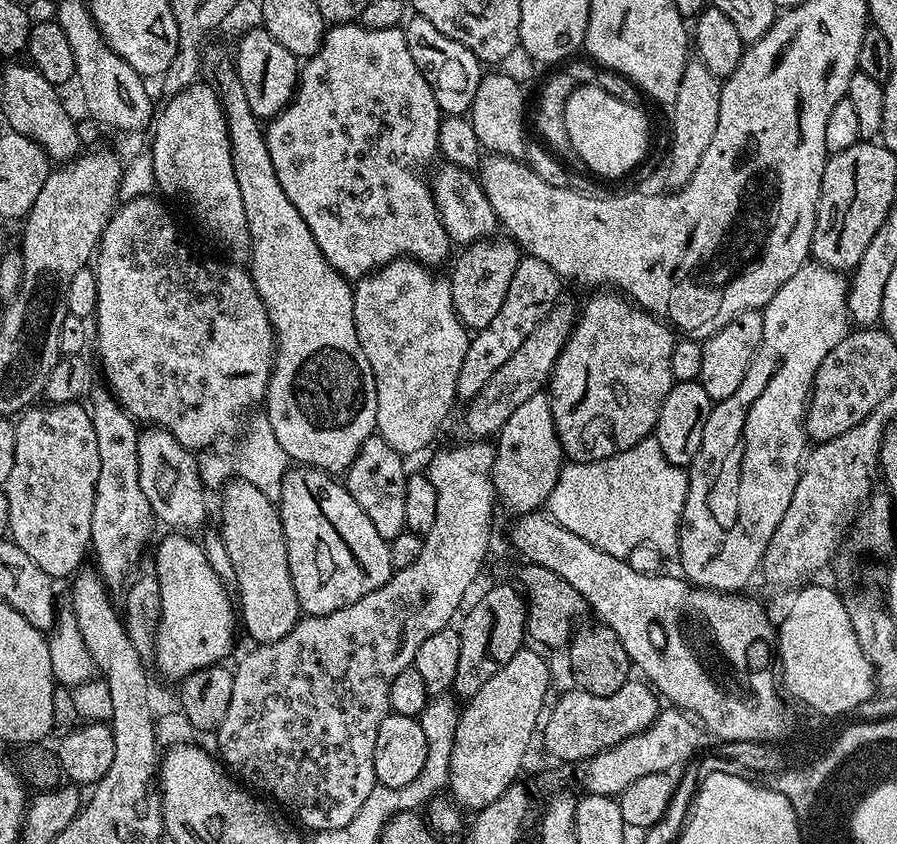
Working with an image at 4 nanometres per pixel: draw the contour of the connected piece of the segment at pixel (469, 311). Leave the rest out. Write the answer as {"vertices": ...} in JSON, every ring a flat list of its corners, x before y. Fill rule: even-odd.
{"vertices":[[496,239,478,240,474,244,467,245,461,251,464,253,457,258,456,269,453,270,452,276,450,275,454,308,460,321,469,330,479,330,490,326,490,321,496,317,498,310,502,310,502,302,506,302,506,290,510,290,510,282,514,278,522,259,521,249,511,239]]}

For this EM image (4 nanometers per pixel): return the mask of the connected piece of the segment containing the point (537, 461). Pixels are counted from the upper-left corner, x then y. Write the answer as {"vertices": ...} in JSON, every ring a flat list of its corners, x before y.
{"vertices":[[543,391,527,399,501,426,494,440,494,447,496,449,496,457,492,467,492,485,495,486,496,495,502,501,503,507,505,504,506,507,513,508,513,513,516,514,543,509,558,482,560,470,566,463,566,457,554,426,551,399]]}

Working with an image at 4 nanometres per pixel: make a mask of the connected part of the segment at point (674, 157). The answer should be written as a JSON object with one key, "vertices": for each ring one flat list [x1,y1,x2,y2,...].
{"vertices":[[689,59,682,74,682,82,678,82,678,98,670,108,672,153,668,156,668,169,664,172,669,189,679,190,686,186,686,182,690,182,694,170,698,170,698,162,702,162,702,154,706,154,706,146,710,146,710,138,714,138,714,130,718,130,721,83,721,77,712,73,703,60]]}

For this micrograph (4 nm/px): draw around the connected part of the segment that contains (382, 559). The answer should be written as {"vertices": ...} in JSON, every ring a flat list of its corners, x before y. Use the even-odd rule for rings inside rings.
{"vertices":[[292,466,284,476,278,507,288,543,290,578,298,594,301,613,330,614,366,598,393,574,389,541,374,530,374,522,354,502,335,475,311,466]]}

